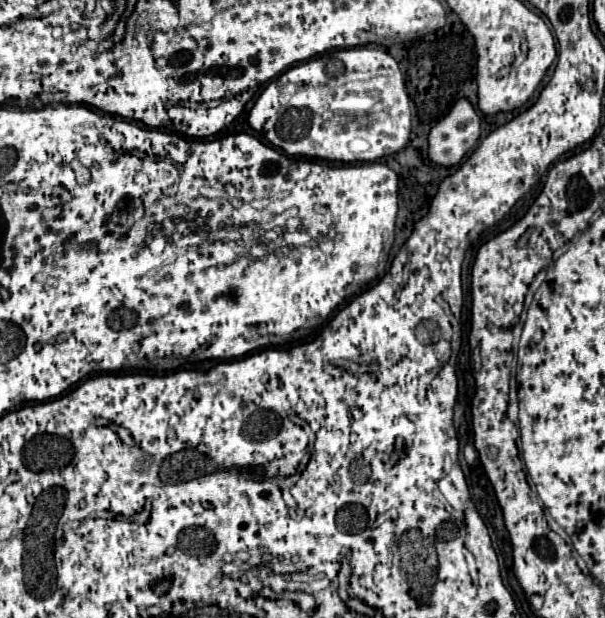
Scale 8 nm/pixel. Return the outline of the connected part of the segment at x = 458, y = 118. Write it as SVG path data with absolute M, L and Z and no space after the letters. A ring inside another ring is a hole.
M460 100L452 110L446 115L444 120L440 120L428 136L428 154L430 160L440 166L457 166L464 158L466 152L470 152L480 136L480 120L476 114L476 108L468 100Z

